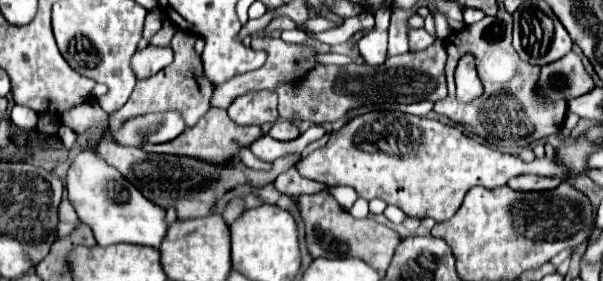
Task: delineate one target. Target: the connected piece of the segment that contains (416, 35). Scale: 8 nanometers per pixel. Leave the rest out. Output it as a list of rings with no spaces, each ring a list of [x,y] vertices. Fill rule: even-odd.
[[[424,28],[410,30],[410,50],[424,50],[434,42],[434,36],[430,36]]]

